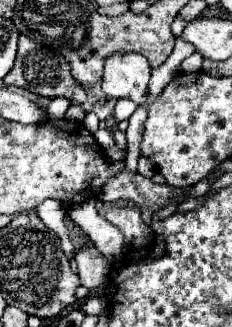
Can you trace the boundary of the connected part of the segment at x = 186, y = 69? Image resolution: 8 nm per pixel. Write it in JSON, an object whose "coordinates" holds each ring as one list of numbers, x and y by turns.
{"coordinates":[[194,52,192,56,188,56,188,58,180,64,180,72,190,74,190,72,196,72,196,70,202,70,202,56]]}

